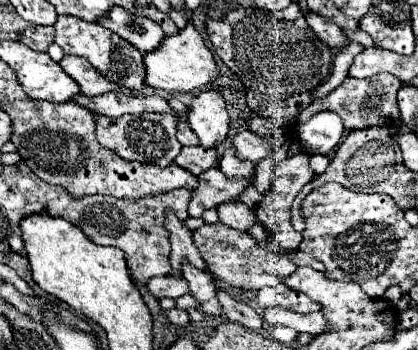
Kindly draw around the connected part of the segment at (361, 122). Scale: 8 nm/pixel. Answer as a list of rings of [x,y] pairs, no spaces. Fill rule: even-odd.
[[[381,73],[381,75],[373,77],[373,79],[355,79],[348,76],[327,97],[315,99],[307,109],[303,109],[303,113],[299,113],[293,129],[305,125],[315,113],[321,113],[321,111],[337,113],[343,119],[343,125],[345,125],[347,131],[371,129],[371,127],[385,127],[387,129],[387,125],[399,125],[401,117],[399,117],[399,109],[397,109],[397,91],[401,87],[401,81],[397,77],[393,77],[393,75],[389,75],[389,73]],[[383,117],[391,117],[391,121],[383,121]]]

